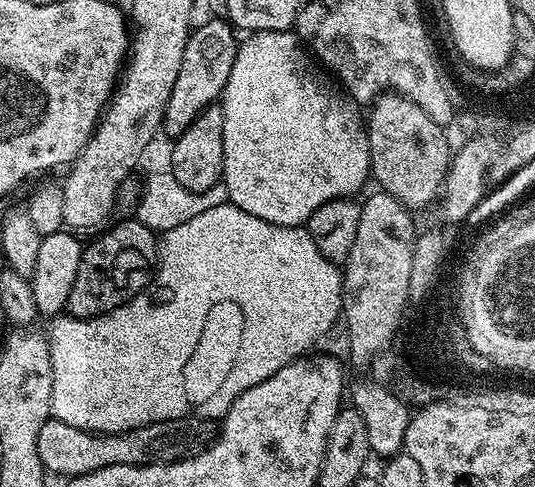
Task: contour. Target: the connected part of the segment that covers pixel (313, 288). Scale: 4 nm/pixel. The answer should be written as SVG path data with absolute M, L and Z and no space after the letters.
M230 201L217 208L210 208L163 234L159 242L159 257L153 279L129 302L124 302L119 308L94 318L69 316L66 317L66 322L50 324L49 330L47 329L47 341L53 373L52 417L63 420L63 424L69 424L71 428L89 430L93 434L122 434L156 422L189 420L192 419L192 414L197 418L220 419L229 411L231 404L235 404L235 400L243 396L243 392L247 392L247 388L263 384L263 380L275 376L279 368L312 351L312 346L336 322L338 325L343 314L340 300L342 277L342 271L329 262L323 252L319 252L315 240L311 240L305 226L271 224L267 220L259 220L259 216L251 216L251 212L243 212L243 208L234 206Z

